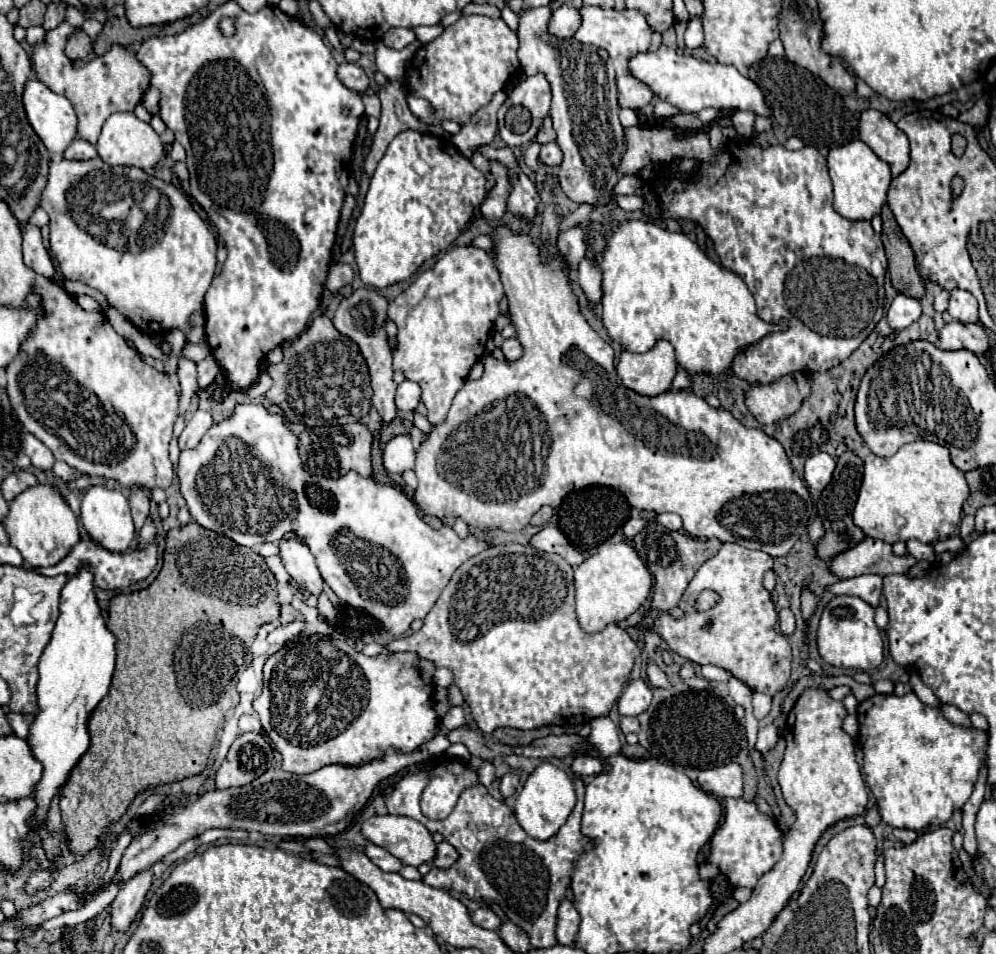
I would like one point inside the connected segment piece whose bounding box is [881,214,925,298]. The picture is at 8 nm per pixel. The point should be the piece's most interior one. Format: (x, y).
(904, 277)

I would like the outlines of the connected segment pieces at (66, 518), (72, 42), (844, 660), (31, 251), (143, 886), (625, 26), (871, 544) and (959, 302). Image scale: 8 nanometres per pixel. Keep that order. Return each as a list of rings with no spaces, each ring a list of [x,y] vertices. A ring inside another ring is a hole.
[[[37,484],[21,492],[9,506],[9,516],[3,520],[11,544],[21,552],[27,566],[53,566],[63,560],[79,542],[77,516],[65,502],[57,484]]]
[[[83,28],[76,29],[73,32],[73,36],[68,39],[65,47],[65,54],[71,58],[71,60],[79,60],[79,58],[85,58],[89,52],[91,52],[91,46],[93,46],[93,40],[87,36],[87,32]]]
[[[835,596],[825,606],[817,630],[817,650],[825,664],[869,672],[883,662],[883,638],[873,622],[873,612],[873,606],[857,596]]]
[[[25,224],[23,228],[23,262],[45,278],[55,276],[55,266],[51,262],[51,256],[41,242],[41,230],[33,224]]]
[[[143,870],[139,874],[135,874],[133,878],[129,878],[123,888],[119,890],[117,898],[111,904],[111,926],[119,932],[129,930],[133,918],[137,916],[137,912],[141,910],[145,896],[151,888],[151,880],[153,880],[153,872],[151,870]]]
[[[581,6],[579,14],[581,14],[581,26],[573,38],[577,38],[577,42],[581,44],[593,44],[597,48],[605,48],[611,54],[611,58],[617,56],[629,58],[629,54],[637,54],[637,50],[649,48],[651,28],[645,22],[645,18],[635,10],[617,12],[617,10],[603,10],[597,6]]]
[[[865,536],[863,542],[853,546],[853,550],[845,550],[845,554],[837,554],[829,562],[829,570],[837,578],[853,578],[861,574],[907,574],[917,564],[917,558],[911,554],[895,556],[891,552],[891,544],[885,544],[877,538]]]
[[[951,290],[949,300],[949,314],[959,322],[979,322],[977,318],[977,300],[967,290]]]

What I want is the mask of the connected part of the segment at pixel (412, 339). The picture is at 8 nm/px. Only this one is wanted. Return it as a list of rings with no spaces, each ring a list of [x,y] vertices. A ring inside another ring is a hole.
[[[461,246],[449,250],[431,270],[420,273],[407,290],[389,302],[387,318],[397,324],[397,346],[391,350],[393,370],[401,370],[407,380],[421,386],[421,402],[429,410],[431,424],[445,422],[457,390],[483,356],[503,296],[493,256],[481,248]]]

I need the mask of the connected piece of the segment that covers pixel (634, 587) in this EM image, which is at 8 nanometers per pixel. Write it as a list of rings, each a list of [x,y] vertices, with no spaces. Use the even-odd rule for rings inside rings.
[[[627,542],[599,546],[599,552],[591,554],[575,568],[575,602],[581,630],[587,634],[597,634],[611,622],[619,624],[627,620],[647,600],[651,586],[651,574],[633,546]]]

